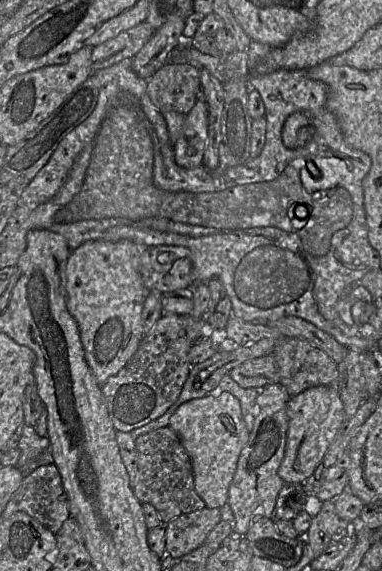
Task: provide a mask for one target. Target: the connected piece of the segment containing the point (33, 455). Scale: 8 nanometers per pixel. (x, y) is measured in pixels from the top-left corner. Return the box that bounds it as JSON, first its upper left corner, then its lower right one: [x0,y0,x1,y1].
[16,424,53,476]

